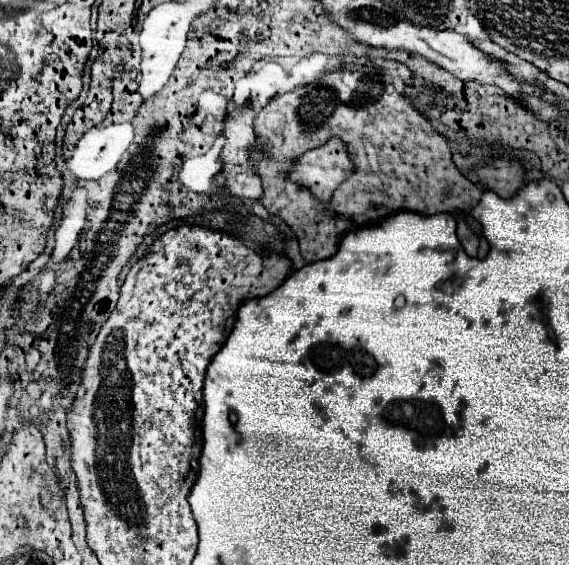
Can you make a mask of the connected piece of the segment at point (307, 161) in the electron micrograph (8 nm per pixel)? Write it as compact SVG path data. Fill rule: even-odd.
M331 138L325 146L305 152L293 172L291 180L309 186L309 190L321 200L331 200L335 188L353 174L353 162L339 138Z

